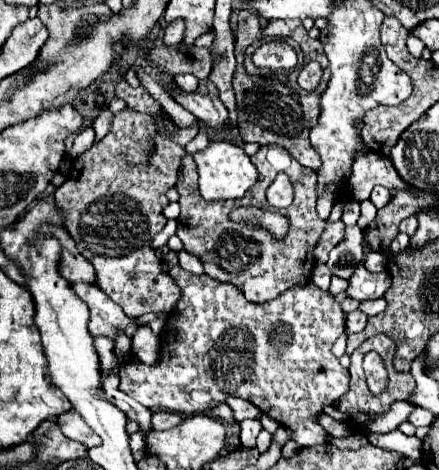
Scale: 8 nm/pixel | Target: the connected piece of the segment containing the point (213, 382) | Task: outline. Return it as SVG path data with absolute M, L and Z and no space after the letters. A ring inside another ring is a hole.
M180 265L170 269L172 279L182 289L182 299L166 321L162 331L162 357L154 367L142 361L130 361L120 369L120 389L134 401L148 409L170 409L174 413L206 413L218 401L240 397L252 401L262 413L270 415L284 427L294 431L294 441L300 447L314 447L324 443L324 429L316 421L316 413L324 405L332 405L338 397L349 391L350 373L340 365L332 353L334 341L344 333L344 313L340 305L322 293L314 283L294 285L276 299L256 305L246 301L236 285L214 281L206 275L186 273Z

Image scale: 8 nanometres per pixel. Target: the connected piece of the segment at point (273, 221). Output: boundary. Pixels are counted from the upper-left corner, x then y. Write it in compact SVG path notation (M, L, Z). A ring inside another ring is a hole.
M236 209L230 217L232 217L234 221L262 225L262 227L270 229L276 237L284 237L286 231L288 231L288 221L286 221L286 217L282 217L282 215L278 215L278 213L262 211L262 209Z

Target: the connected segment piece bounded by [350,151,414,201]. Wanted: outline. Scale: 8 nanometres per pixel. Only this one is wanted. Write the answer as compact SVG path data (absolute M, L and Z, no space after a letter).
M370 151L370 153L364 153L362 157L358 157L352 165L352 179L350 179L352 191L350 193L352 193L354 199L364 201L364 199L370 197L370 191L372 191L374 185L384 185L386 189L410 189L410 191L414 191L410 185L404 185L404 181L398 177L398 173L396 173L396 169L394 169L394 165L388 157L382 157L378 153Z

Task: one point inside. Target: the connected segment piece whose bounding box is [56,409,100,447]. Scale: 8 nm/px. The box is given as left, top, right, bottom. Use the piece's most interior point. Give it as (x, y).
(71, 423)

